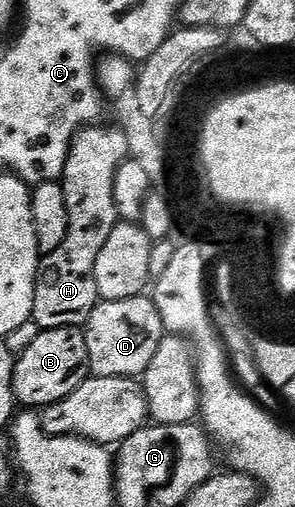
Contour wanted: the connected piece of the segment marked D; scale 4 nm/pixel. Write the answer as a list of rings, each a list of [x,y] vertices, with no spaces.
[[[142,294],[125,301],[102,300],[87,318],[85,334],[91,375],[133,379],[143,376],[145,369],[149,369],[149,361],[153,361],[157,345],[161,345],[165,328],[154,298]]]

